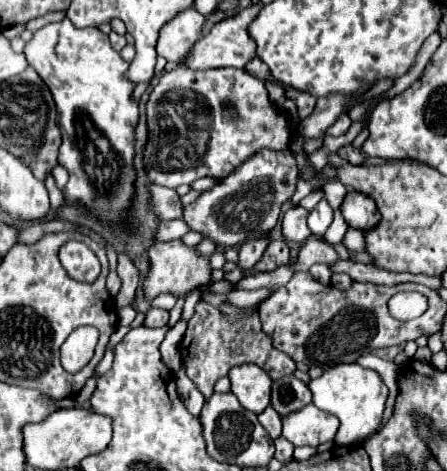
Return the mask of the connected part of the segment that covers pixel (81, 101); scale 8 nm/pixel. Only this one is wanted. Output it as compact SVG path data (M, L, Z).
M67 18L55 24L39 28L33 38L25 44L27 62L37 70L43 82L49 86L53 100L57 104L59 128L63 134L63 144L59 148L59 164L67 168L69 182L65 186L65 196L71 202L83 202L95 214L109 222L121 222L133 196L133 130L139 120L137 102L131 100L133 84L125 78L129 62L125 62L119 52L109 44L109 38L97 28L75 28Z

